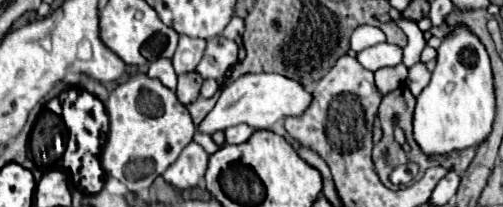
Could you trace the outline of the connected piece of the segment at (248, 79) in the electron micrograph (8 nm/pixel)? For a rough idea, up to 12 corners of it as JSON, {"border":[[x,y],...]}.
{"border":[[276,73],[242,75],[222,89],[200,133],[246,123],[270,129],[312,95]]}

